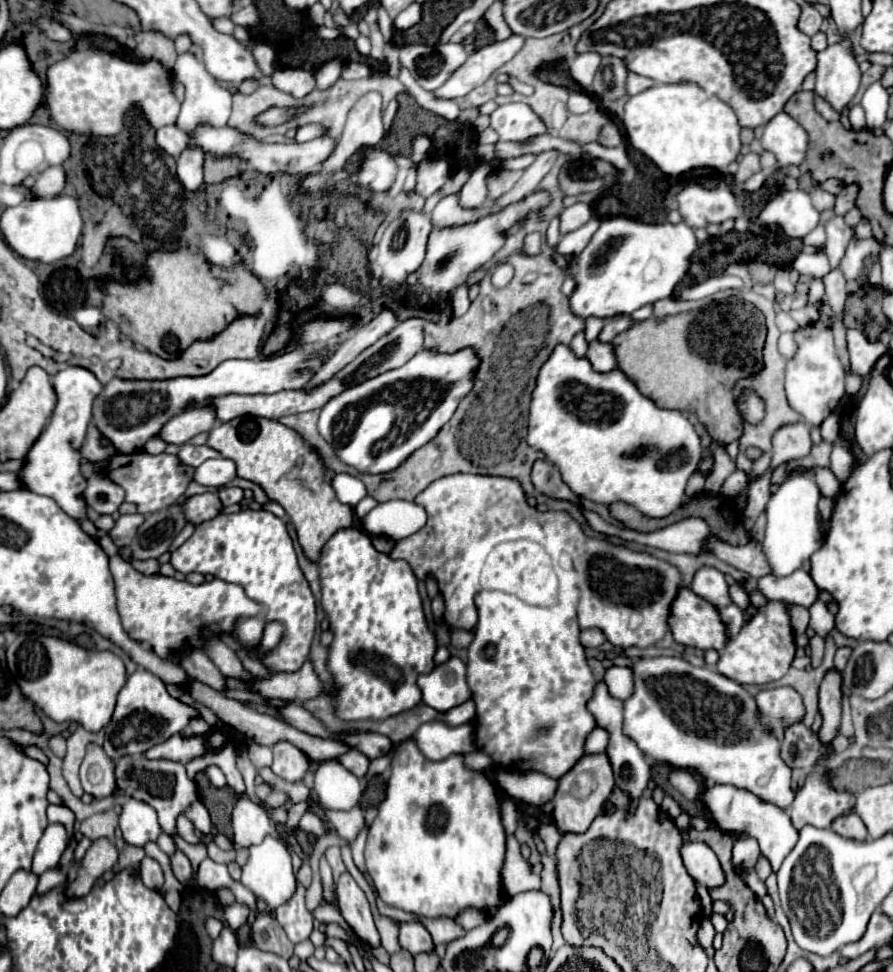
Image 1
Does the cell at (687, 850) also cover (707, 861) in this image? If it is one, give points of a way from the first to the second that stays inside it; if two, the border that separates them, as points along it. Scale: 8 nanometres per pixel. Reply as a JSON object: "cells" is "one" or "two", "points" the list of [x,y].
{"cells":"one","points":[[697,856]]}

